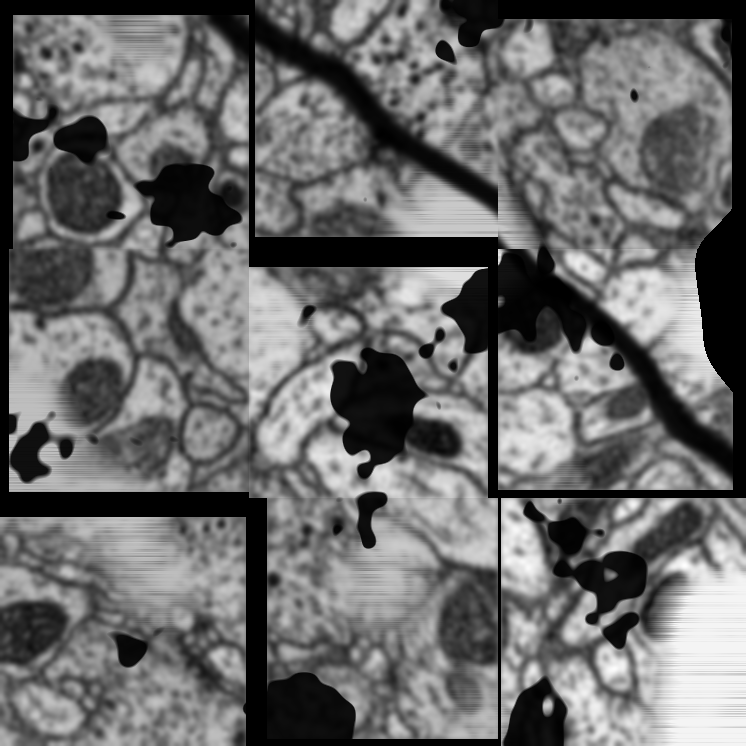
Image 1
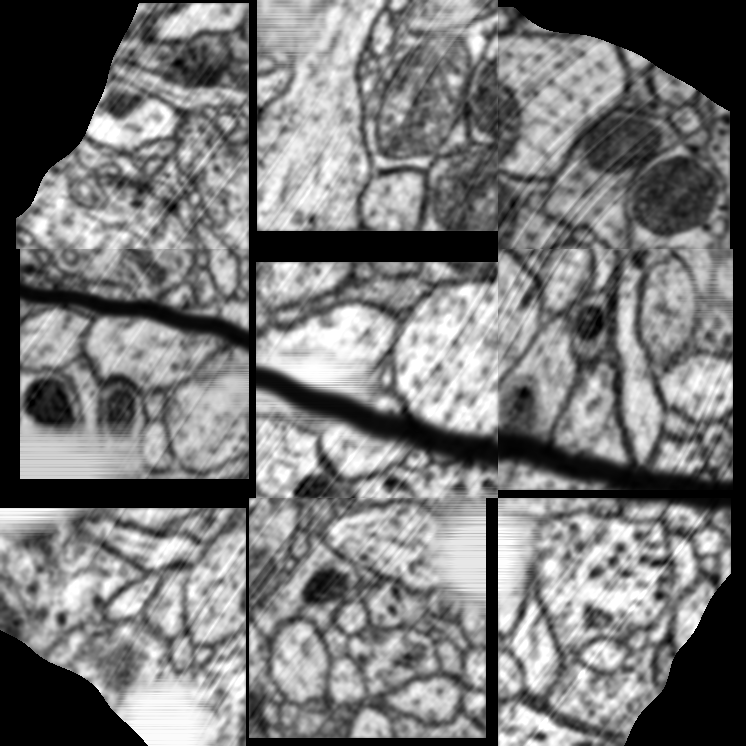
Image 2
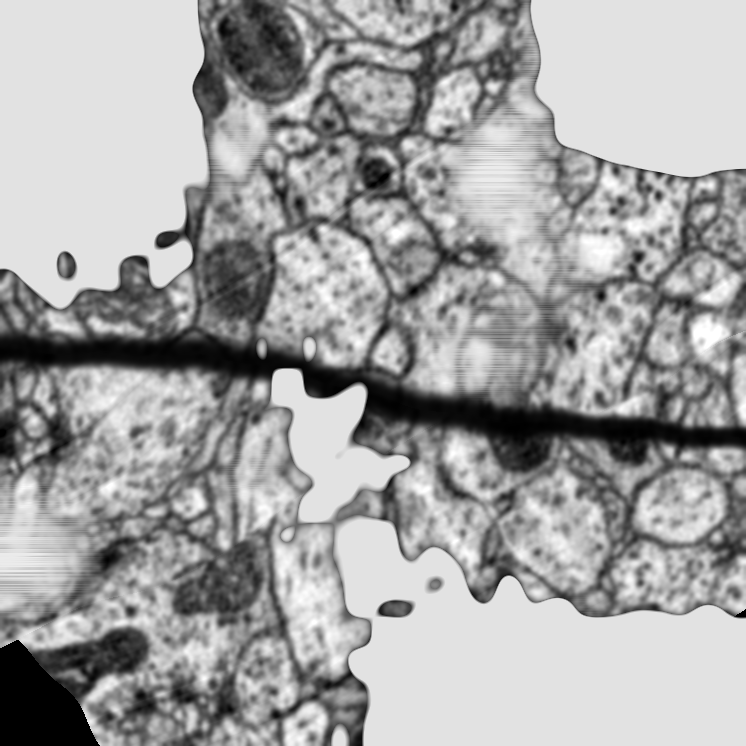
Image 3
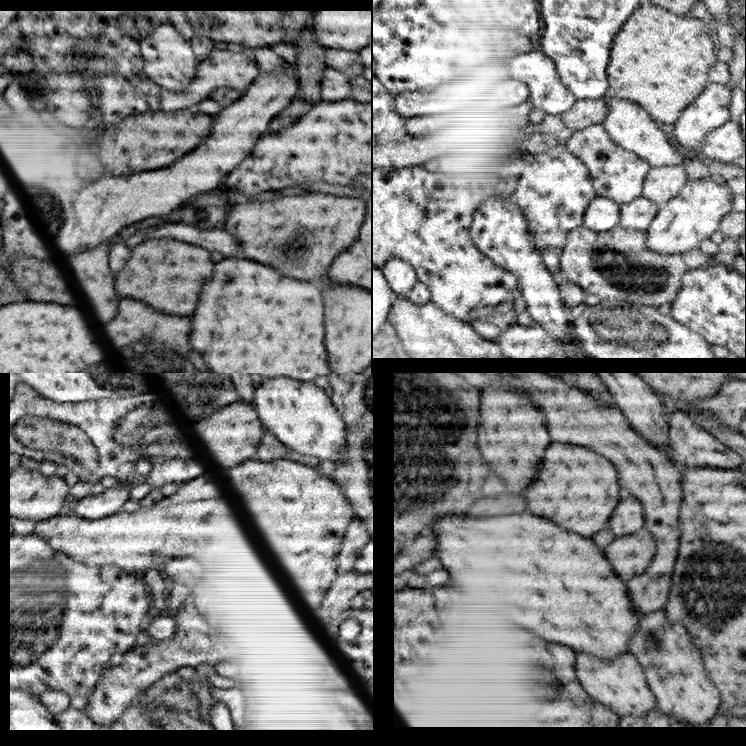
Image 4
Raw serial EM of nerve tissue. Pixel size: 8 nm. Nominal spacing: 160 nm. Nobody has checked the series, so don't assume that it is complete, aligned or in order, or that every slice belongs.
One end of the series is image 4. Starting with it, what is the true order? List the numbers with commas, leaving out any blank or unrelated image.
4, 2, 3, 1

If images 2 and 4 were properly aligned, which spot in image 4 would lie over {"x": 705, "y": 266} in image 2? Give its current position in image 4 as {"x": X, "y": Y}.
{"x": 93, "y": 137}

